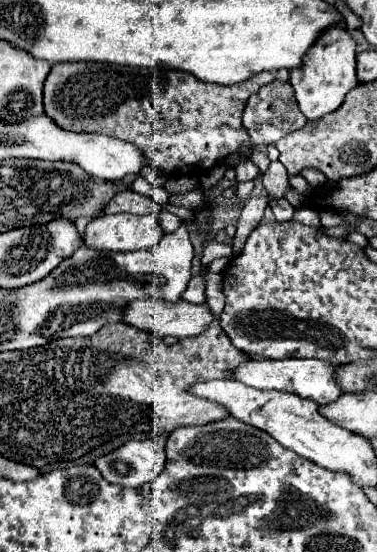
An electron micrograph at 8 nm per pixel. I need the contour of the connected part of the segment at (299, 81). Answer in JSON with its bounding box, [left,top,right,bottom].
[289,25,359,121]

